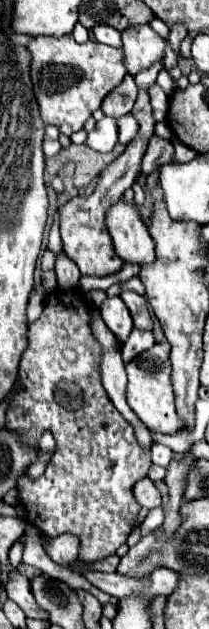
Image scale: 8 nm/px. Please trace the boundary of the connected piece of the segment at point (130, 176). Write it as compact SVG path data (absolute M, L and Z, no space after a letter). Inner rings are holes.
M139 89L131 115L137 119L139 131L137 131L135 139L125 147L123 155L117 157L109 167L105 167L105 171L101 171L101 175L97 179L97 187L89 197L85 197L85 199L73 197L69 203L65 203L59 209L63 251L77 263L77 267L83 275L105 277L105 275L113 275L113 273L121 271L121 267L125 265L125 261L113 249L111 237L109 237L107 227L105 227L105 213L107 213L107 207L111 207L115 201L119 201L123 197L125 189L129 189L133 185L135 175L141 169L141 155L145 153L145 147L153 135L155 119L153 119L153 109L149 103L149 93L145 89Z

